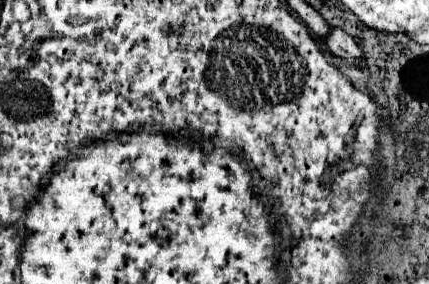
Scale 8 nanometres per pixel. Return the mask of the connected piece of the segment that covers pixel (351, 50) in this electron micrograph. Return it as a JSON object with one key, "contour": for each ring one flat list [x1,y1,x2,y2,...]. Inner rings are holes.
{"contour":[[339,27,331,29,331,35,327,37,327,45,329,45,331,53,337,55,337,57,343,57,343,59,363,57,363,51,357,45,357,41,349,33,345,33,343,29,339,29]]}

